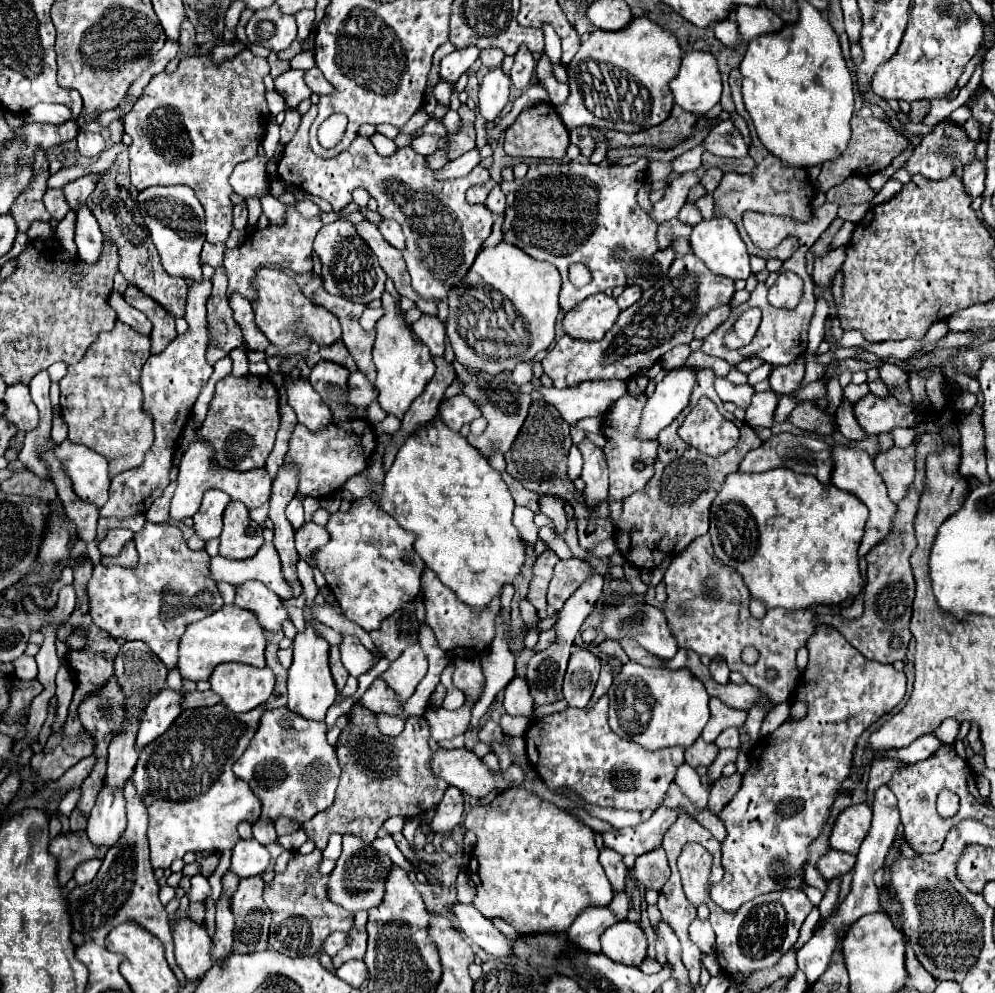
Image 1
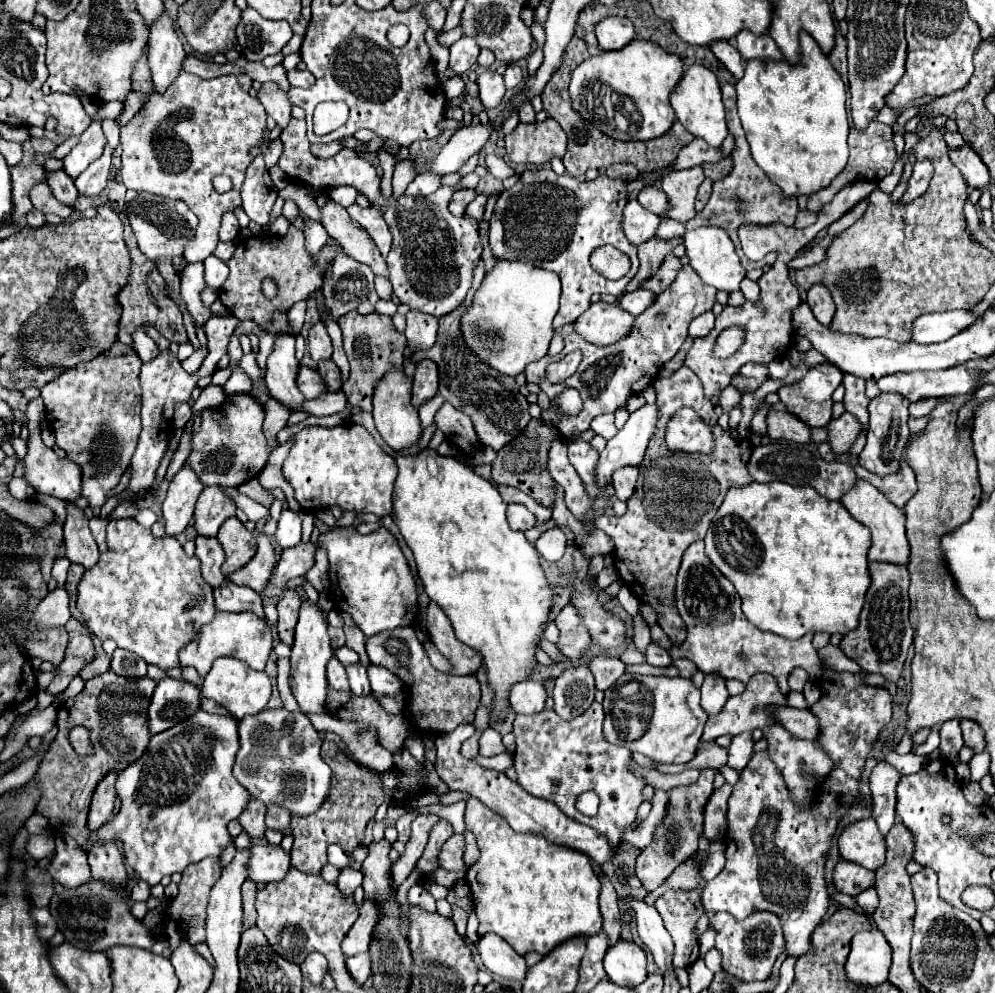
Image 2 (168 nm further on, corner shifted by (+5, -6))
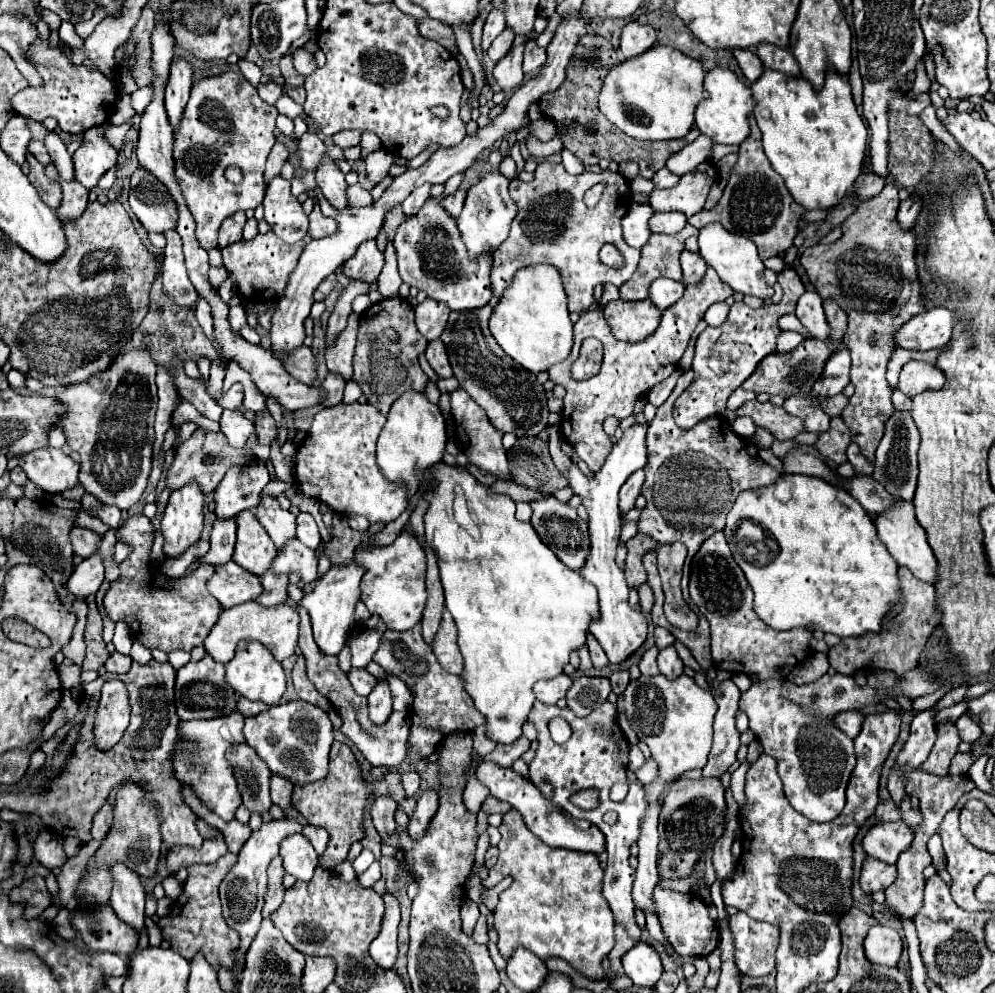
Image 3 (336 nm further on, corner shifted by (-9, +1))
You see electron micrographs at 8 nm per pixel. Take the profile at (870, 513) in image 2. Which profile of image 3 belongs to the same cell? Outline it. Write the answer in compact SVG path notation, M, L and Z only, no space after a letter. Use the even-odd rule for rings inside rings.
M894 500L894 504L888 510L884 510L882 514L878 514L874 518L874 524L878 528L878 536L888 546L890 556L900 566L906 566L916 578L928 580L934 584L934 580L936 580L936 558L934 558L934 554L926 542L926 532L922 530L922 526L918 524L918 520L914 516L914 504L904 502L904 500Z

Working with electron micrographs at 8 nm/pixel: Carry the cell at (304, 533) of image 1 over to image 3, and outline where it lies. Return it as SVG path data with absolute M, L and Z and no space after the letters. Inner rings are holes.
M264 572L260 576L262 580L262 586L264 586L264 592L262 596L256 600L260 602L262 606L280 606L280 604L288 604L290 598L288 598L288 576L280 576L280 574L270 574L270 572Z

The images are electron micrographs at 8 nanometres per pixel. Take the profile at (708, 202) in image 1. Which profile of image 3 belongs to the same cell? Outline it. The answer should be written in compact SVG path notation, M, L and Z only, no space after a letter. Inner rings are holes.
M710 160L702 162L695 170L682 174L680 182L668 190L654 190L650 196L650 204L656 212L684 212L686 216L694 216L704 208L710 186L714 184L716 170Z

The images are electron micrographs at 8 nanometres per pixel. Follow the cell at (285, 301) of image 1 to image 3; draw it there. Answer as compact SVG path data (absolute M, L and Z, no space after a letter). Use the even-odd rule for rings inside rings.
M350 314L350 322L346 330L342 330L330 346L326 346L326 364L330 372L342 374L346 380L352 378L352 356L356 346L358 332L358 316Z

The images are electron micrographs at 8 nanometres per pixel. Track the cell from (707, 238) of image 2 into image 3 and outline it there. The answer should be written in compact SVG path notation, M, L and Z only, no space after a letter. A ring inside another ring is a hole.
M716 222L716 224L706 224L704 228L700 228L698 244L700 244L700 256L706 260L708 266L712 266L718 272L720 280L726 282L732 290L742 294L752 294L762 300L774 294L774 288L766 286L764 282L764 264L758 258L756 246L754 242L750 242L750 238L742 234L734 234Z

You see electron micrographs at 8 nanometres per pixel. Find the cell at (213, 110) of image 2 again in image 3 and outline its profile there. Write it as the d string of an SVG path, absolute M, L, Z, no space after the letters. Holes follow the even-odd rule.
M236 70L200 78L192 86L190 100L182 114L182 122L174 130L174 176L196 220L196 238L204 250L218 248L218 230L230 214L238 210L256 210L262 204L266 190L264 166L276 142L274 138L276 116L278 116L276 106L266 106L266 102L258 98L256 88ZM228 166L238 166L244 172L244 180L240 184L232 184L224 178L224 170Z

